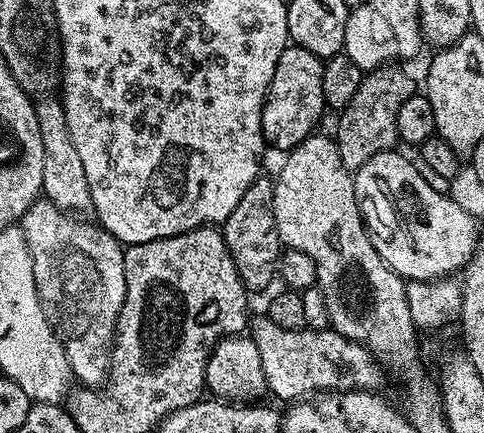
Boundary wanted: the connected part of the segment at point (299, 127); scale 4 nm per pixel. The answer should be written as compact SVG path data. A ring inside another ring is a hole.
M288 43L281 58L277 58L273 82L269 82L267 97L261 110L263 142L268 149L276 148L280 154L286 154L316 131L315 123L325 113L323 66L324 61L320 57L293 43Z

